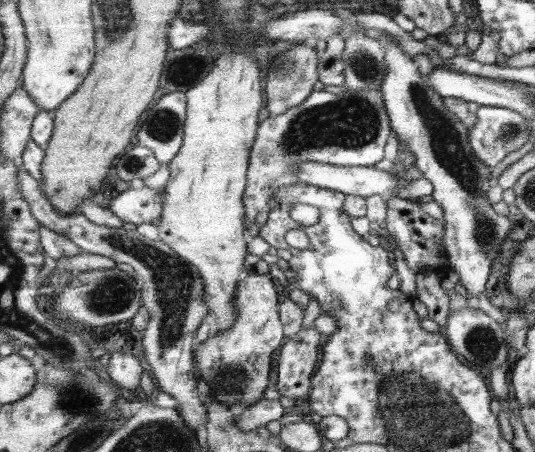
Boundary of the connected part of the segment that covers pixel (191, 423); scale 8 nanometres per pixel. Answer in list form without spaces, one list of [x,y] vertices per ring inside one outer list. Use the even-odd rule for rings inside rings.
[[[20,168],[20,190],[23,198],[32,205],[32,214],[41,225],[49,227],[57,234],[69,237],[83,251],[101,254],[115,260],[129,264],[142,280],[144,290],[145,309],[150,314],[149,324],[142,332],[143,353],[153,370],[156,389],[171,395],[179,403],[177,409],[184,424],[193,432],[205,414],[205,406],[201,404],[195,376],[193,376],[193,334],[199,328],[202,320],[209,312],[205,299],[205,280],[200,271],[193,264],[183,261],[175,251],[163,241],[151,240],[142,236],[138,231],[127,231],[123,227],[111,228],[91,222],[82,213],[66,215],[59,211],[48,200],[37,182],[25,168]]]

